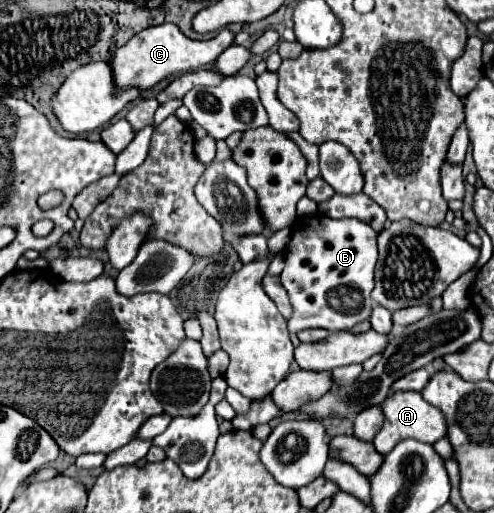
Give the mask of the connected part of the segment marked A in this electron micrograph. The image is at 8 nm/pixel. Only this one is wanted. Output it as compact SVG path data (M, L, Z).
M394 392L390 398L382 402L382 410L386 416L384 426L372 440L374 448L380 454L388 454L388 450L392 450L392 446L396 446L396 442L404 438L416 438L418 442L434 444L448 434L448 424L444 422L444 414L440 414L440 410L436 410L432 404L424 402L420 392Z

